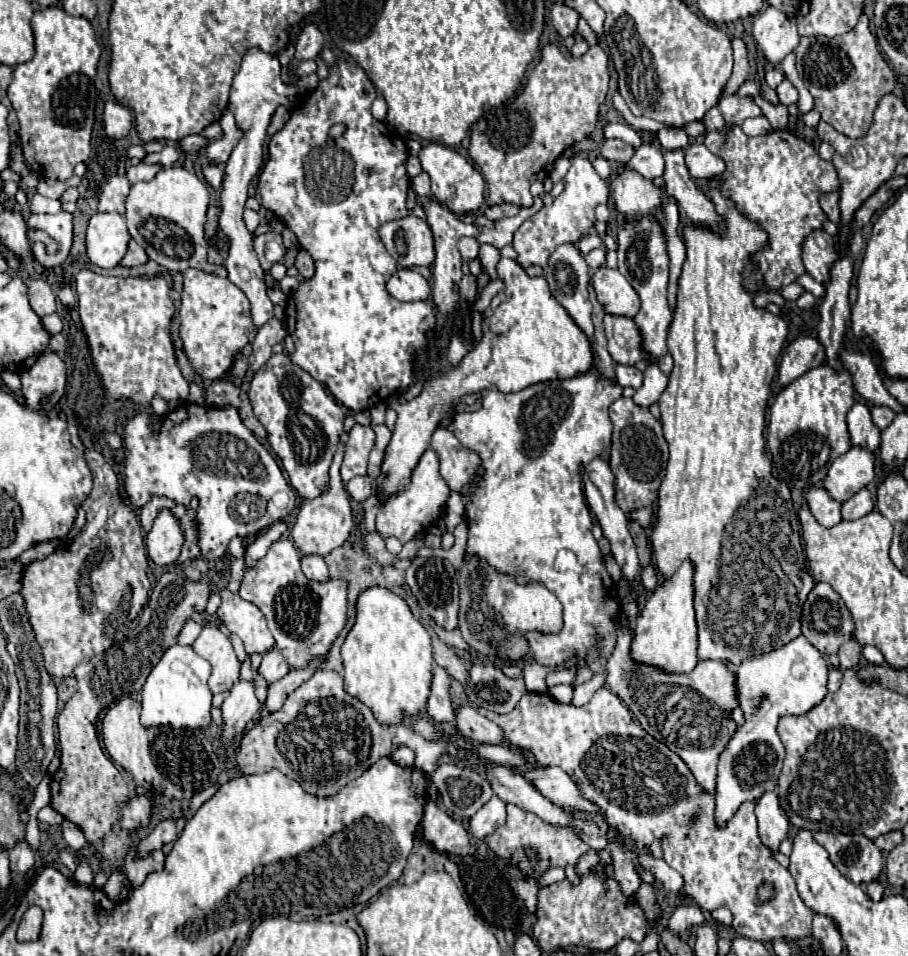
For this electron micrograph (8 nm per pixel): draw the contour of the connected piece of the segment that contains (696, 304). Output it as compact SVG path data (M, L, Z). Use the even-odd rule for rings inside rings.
M709 179L705 193L715 203L719 213L723 217L727 217L727 237L719 237L719 235L715 235L707 229L699 229L699 227L687 227L685 229L687 259L683 263L683 273L679 277L677 309L673 313L673 321L671 321L669 337L667 337L667 347L675 359L675 365L673 365L673 371L669 375L669 385L659 399L661 425L663 425L665 439L669 443L669 465L667 465L667 475L665 475L661 489L659 489L659 511L657 511L657 523L655 523L653 535L651 535L651 545L653 545L655 565L663 573L663 577L669 577L671 573L675 573L675 569L681 565L683 559L691 559L695 563L695 611L697 611L697 627L699 627L699 649L697 649L699 659L743 661L743 657L769 653L771 649L787 645L791 639L801 635L801 607L803 607L809 591L813 589L815 581L807 573L807 567L805 567L805 555L803 555L801 537L799 537L801 525L799 525L799 517L797 517L793 503L791 503L789 487L773 477L771 461L765 453L765 437L763 437L765 407L767 407L767 399L771 393L773 377L777 373L777 359L783 351L789 327L787 327L787 321L783 317L773 315L765 309L753 307L753 295L741 287L743 265L747 263L747 257L755 253L755 249L759 249L767 243L767 235L763 233L763 229L759 229L759 225L747 221L735 209L735 205L715 189L715 181Z

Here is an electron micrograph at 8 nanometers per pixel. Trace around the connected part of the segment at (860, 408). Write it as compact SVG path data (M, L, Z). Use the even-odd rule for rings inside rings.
M855 403L851 407L851 411L847 413L847 427L849 427L849 437L853 447L863 447L871 453L879 449L881 431L873 425L869 407L865 403Z

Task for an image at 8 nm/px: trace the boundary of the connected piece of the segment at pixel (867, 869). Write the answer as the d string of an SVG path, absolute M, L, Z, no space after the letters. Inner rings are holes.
M813 833L815 841L829 847L833 865L855 885L871 883L883 869L883 853L865 835L843 835L843 833Z

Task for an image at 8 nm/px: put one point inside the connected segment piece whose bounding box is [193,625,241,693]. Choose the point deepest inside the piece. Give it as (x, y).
(211, 644)

